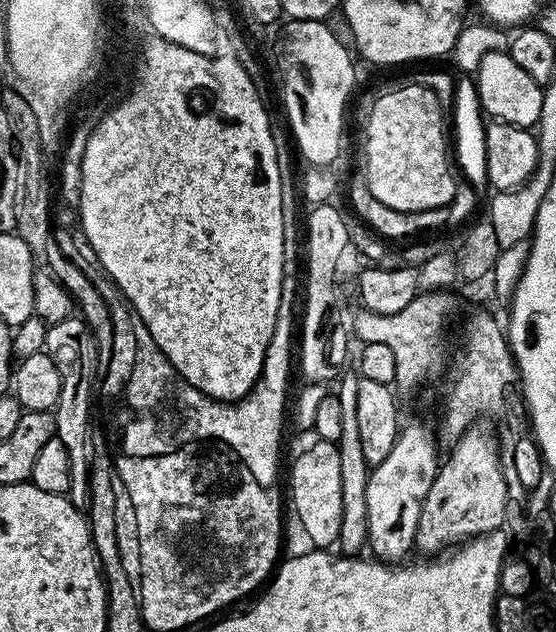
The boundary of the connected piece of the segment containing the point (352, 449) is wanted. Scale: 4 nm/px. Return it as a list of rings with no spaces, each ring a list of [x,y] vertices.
[[[348,370],[341,373],[338,380],[340,388],[336,395],[342,405],[342,438],[337,444],[339,450],[339,462],[341,463],[342,477],[342,530],[338,541],[343,555],[354,556],[360,548],[364,548],[368,536],[368,519],[366,518],[366,486],[368,485],[368,474],[370,465],[365,460],[362,451],[362,440],[358,429],[357,396],[360,376],[357,371]]]

